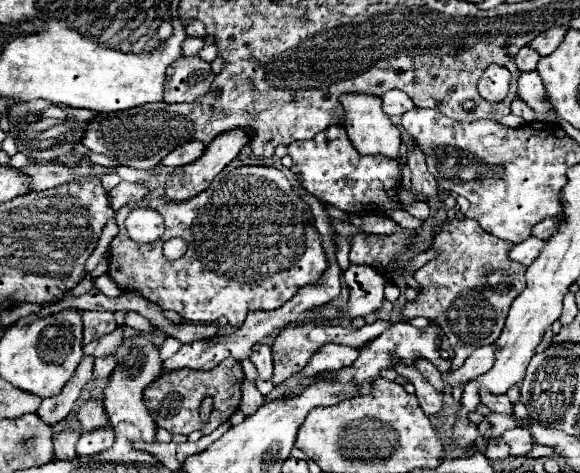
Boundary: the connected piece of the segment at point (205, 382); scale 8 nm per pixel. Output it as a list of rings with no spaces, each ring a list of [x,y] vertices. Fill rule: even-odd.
[[[235,358],[223,360],[213,370],[189,370],[181,368],[175,372],[161,374],[157,380],[153,380],[145,388],[145,404],[149,406],[149,412],[157,426],[169,430],[171,434],[191,434],[193,430],[201,432],[213,432],[219,424],[227,422],[231,414],[239,408],[241,402],[241,384],[243,384],[243,368]],[[205,396],[213,398],[213,412],[209,416],[209,422],[201,422],[199,406]]]

